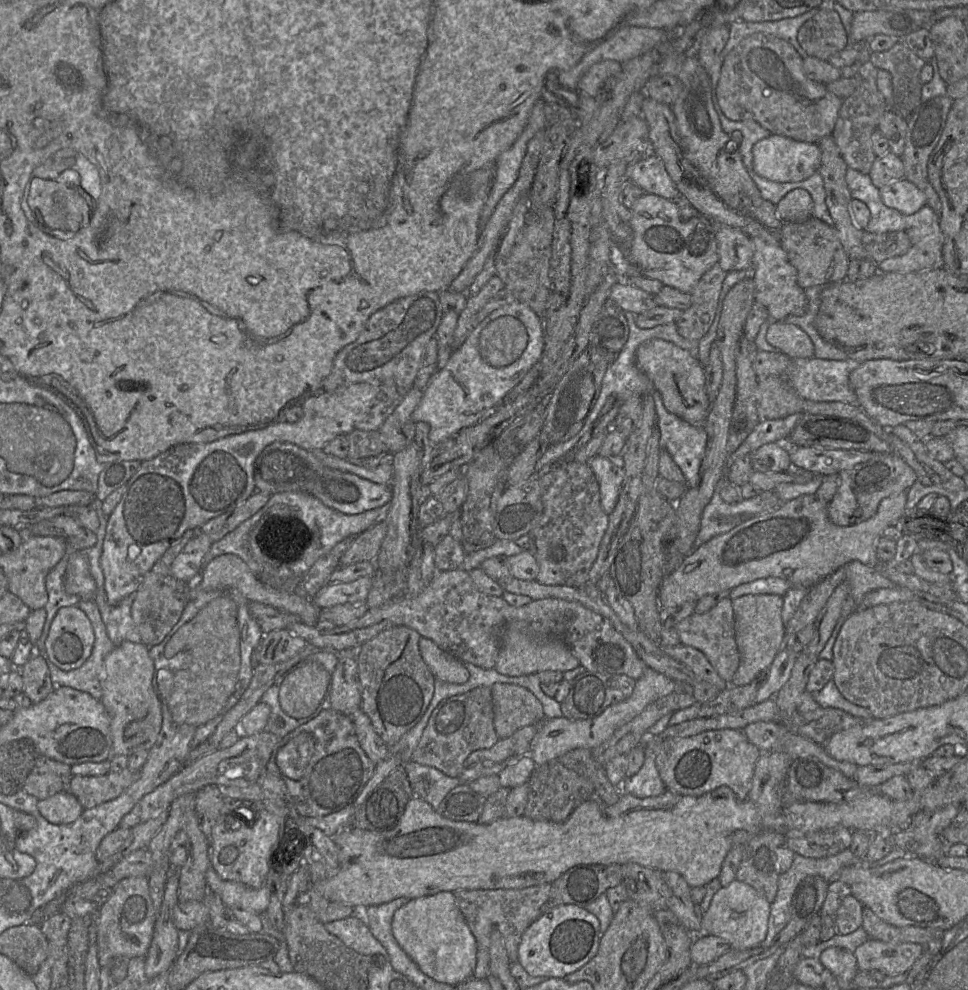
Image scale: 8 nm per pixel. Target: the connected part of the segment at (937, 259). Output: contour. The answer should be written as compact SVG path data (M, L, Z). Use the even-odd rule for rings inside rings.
M933 221L929 225L911 227L905 232L911 247L905 254L877 264L879 273L909 273L943 268L944 237L938 221Z

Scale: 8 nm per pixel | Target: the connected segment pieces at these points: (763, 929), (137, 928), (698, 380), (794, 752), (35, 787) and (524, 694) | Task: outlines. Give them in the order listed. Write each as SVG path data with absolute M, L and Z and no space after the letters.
M737 878L722 886L713 896L701 919L701 933L726 939L731 949L746 950L760 946L767 935L771 903L752 886Z
M129 877L118 881L110 897L97 909L97 948L100 967L118 956L145 957L153 937L156 911L150 897L148 878Z
M661 339L648 340L636 350L636 364L652 381L665 408L689 424L702 426L711 407L705 389L703 366L687 351Z
M754 722L747 725L743 732L761 752L784 752L791 759L814 757L849 779L854 778L859 767L854 763L838 761L832 758L822 744L803 737L796 730L790 729L779 722Z
M40 755L25 780L23 790L43 800L66 790L72 777L70 765Z
M495 683L491 692L498 738L509 737L520 728L546 719L540 700L524 687Z

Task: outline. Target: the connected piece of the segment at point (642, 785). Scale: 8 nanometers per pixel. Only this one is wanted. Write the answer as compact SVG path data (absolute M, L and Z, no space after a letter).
M646 752L642 767L634 775L626 777L620 787L622 792L639 798L663 794L667 788L659 775L655 755L652 752Z

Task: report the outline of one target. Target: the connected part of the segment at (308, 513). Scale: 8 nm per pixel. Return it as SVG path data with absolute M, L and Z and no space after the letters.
M281 492L270 499L252 517L241 523L222 539L212 543L203 559L203 567L224 554L240 557L257 575L265 570L288 569L297 576L304 576L313 564L328 553L337 543L348 537L356 537L384 521L389 507L367 510L359 514L344 514L327 507L314 496Z

